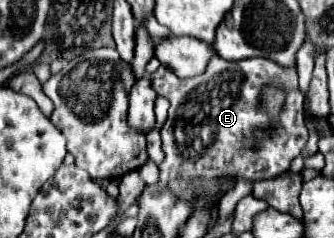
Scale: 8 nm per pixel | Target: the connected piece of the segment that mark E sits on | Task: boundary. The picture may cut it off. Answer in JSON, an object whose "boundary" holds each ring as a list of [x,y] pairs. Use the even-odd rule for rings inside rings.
{"boundary":[[[213,57],[201,77],[181,81],[163,65],[151,75],[157,95],[171,103],[167,121],[161,127],[165,161],[159,165],[161,183],[157,187],[163,187],[173,177],[189,177],[203,183],[217,179],[217,175],[234,175],[249,181],[273,179],[287,171],[289,163],[301,153],[309,133],[301,113],[303,93],[297,83],[297,69],[279,67],[263,57],[237,61],[233,69],[239,73],[239,79],[231,79],[229,61]],[[263,87],[281,87],[287,93],[285,111],[275,123],[269,123],[259,111]]]}

